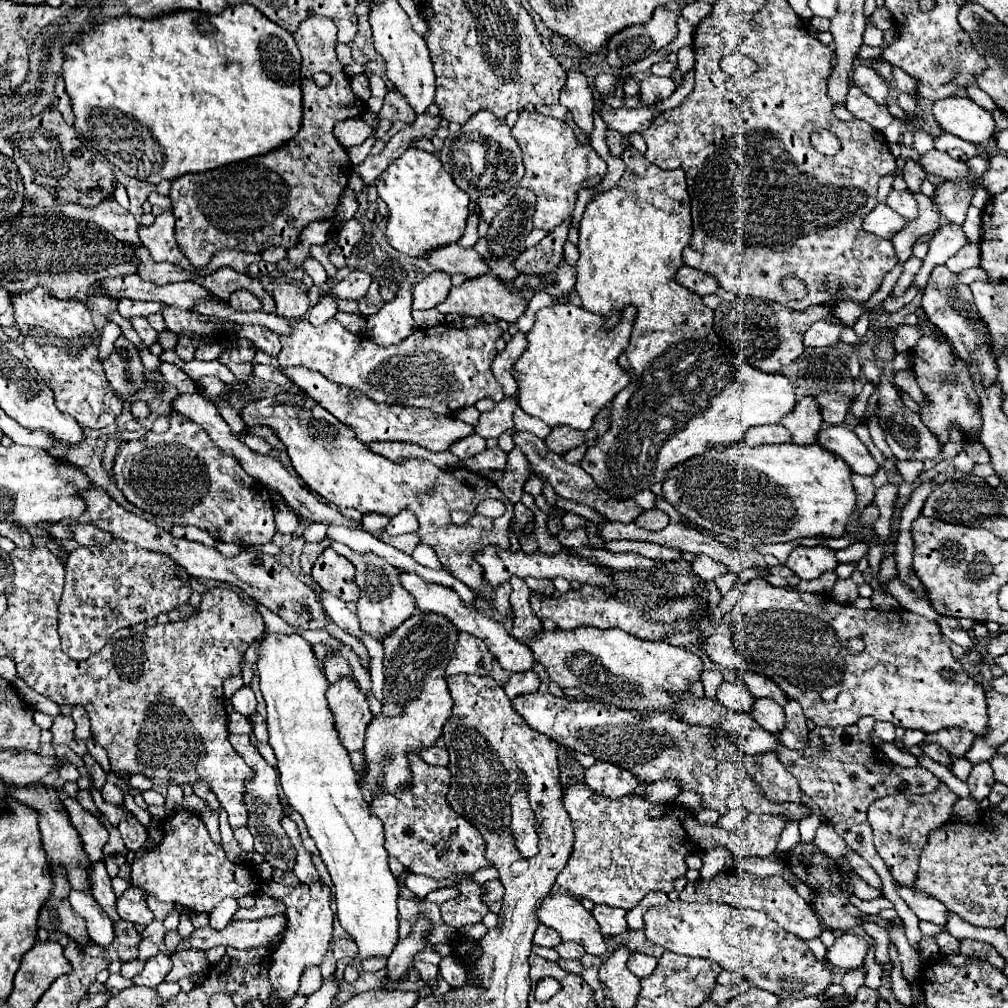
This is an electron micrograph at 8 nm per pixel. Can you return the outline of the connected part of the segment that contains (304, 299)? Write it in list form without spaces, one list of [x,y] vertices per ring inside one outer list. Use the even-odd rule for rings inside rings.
[[[280,283],[274,287],[276,315],[284,319],[300,319],[308,313],[310,301],[300,283]]]

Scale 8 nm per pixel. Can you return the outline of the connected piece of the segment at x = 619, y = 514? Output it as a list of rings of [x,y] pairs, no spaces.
[[[520,431],[520,433],[514,435],[514,443],[522,449],[522,453],[524,453],[526,459],[530,461],[530,465],[532,465],[538,473],[542,473],[542,475],[548,479],[548,483],[554,487],[554,491],[556,491],[560,497],[570,499],[570,501],[576,501],[576,503],[584,503],[584,505],[588,505],[588,507],[594,507],[594,509],[596,509],[598,513],[602,513],[608,521],[632,523],[632,521],[636,521],[636,517],[642,513],[642,507],[638,507],[634,501],[618,501],[618,499],[614,501],[608,493],[600,491],[600,489],[596,487],[594,479],[592,479],[588,473],[584,473],[584,469],[582,469],[580,465],[570,465],[570,463],[566,463],[560,455],[556,455],[556,453],[544,449],[546,445],[544,445],[544,441],[542,441],[540,437],[536,437],[536,435],[528,433],[528,431]]]

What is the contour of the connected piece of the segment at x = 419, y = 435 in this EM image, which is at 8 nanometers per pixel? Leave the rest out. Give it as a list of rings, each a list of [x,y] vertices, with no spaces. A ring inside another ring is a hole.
[[[288,367],[280,369],[290,381],[294,381],[298,387],[302,387],[316,403],[320,403],[326,411],[330,411],[338,421],[344,425],[350,425],[354,435],[364,441],[402,441],[402,443],[414,443],[430,451],[446,451],[454,441],[474,433],[474,427],[460,421],[458,417],[450,415],[434,415],[430,409],[416,409],[416,407],[400,407],[400,405],[382,405],[372,403],[368,397],[364,397],[360,391],[346,389],[342,385],[336,385],[322,377],[320,373],[314,373],[304,367]]]

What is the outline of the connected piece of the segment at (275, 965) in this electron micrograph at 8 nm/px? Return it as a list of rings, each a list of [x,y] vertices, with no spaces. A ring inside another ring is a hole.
[[[272,879],[262,881],[262,893],[276,897],[286,903],[288,923],[284,929],[284,937],[278,949],[272,955],[270,965],[270,983],[272,983],[272,997],[280,999],[284,1005],[296,995],[302,971],[308,965],[320,965],[322,957],[330,949],[332,943],[332,909],[330,909],[330,887],[324,885],[320,879],[310,883],[300,883],[298,887],[284,887]]]

